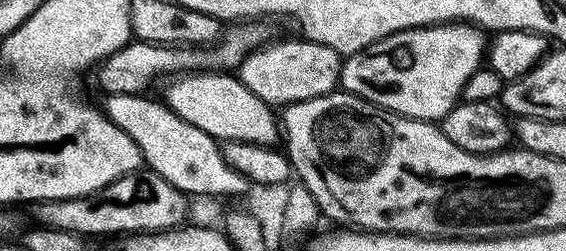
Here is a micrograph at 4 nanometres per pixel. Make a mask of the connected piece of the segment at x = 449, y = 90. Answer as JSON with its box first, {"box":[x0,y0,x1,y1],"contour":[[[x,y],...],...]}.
{"box":[339,23,485,121],"contour":[[[439,23],[435,27],[414,27],[408,31],[398,31],[377,41],[360,54],[346,56],[339,68],[339,82],[342,90],[368,99],[376,107],[394,111],[396,115],[442,121],[460,102],[465,81],[473,77],[484,59],[485,35],[480,28],[469,23]]]}

